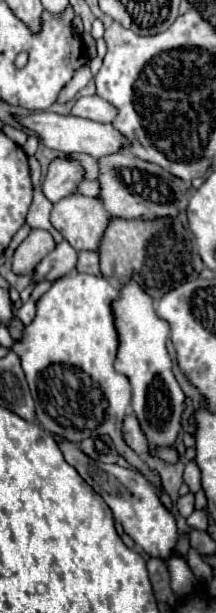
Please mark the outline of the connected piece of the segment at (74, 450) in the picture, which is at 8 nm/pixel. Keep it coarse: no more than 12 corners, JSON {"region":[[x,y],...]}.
{"region":[[53,436],[65,462],[151,556],[173,554],[177,524],[139,472]]}

